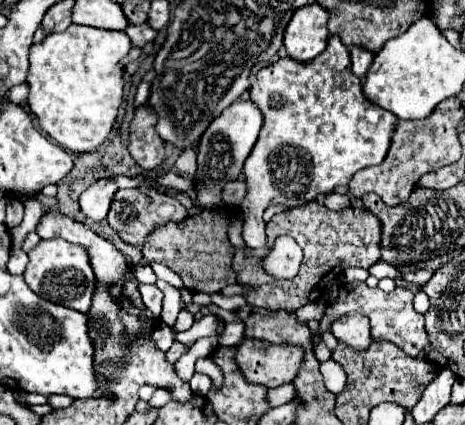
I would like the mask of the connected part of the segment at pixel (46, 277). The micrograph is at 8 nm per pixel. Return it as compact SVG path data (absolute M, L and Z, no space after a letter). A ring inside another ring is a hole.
M53 238L53 240L39 240L39 244L31 248L27 254L29 254L29 264L25 268L23 278L35 294L79 312L87 312L91 308L91 298L97 286L97 278L93 274L89 254L83 246L71 244L63 238Z

